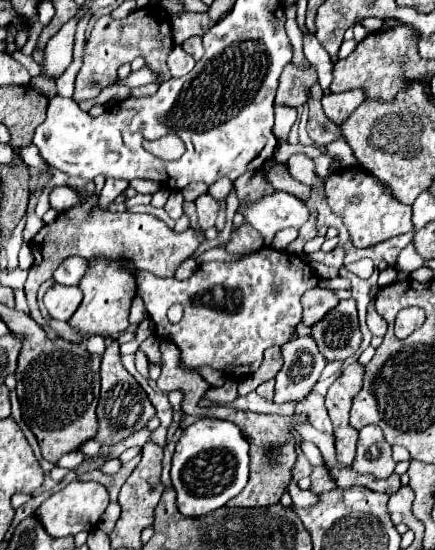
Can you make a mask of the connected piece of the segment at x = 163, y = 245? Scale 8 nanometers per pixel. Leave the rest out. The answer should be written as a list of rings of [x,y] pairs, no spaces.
[[[87,195],[83,205],[71,207],[65,213],[61,213],[57,217],[55,223],[45,225],[35,239],[31,241],[31,251],[35,257],[33,267],[29,269],[29,277],[25,283],[25,295],[29,301],[30,315],[41,327],[43,327],[49,339],[56,339],[59,336],[48,327],[45,319],[42,317],[37,300],[37,292],[39,285],[47,279],[51,279],[53,271],[61,265],[63,259],[79,255],[85,259],[93,259],[93,257],[105,256],[109,259],[119,259],[119,257],[127,257],[135,263],[137,269],[149,271],[157,277],[173,277],[175,269],[189,259],[199,245],[205,241],[205,233],[203,231],[195,231],[193,227],[189,227],[183,233],[175,233],[173,229],[169,229],[161,219],[153,217],[153,215],[141,215],[141,213],[111,213],[111,211],[101,211],[97,205],[97,197],[95,195]]]

